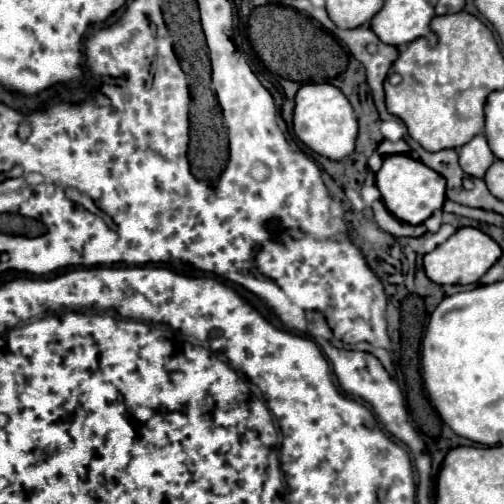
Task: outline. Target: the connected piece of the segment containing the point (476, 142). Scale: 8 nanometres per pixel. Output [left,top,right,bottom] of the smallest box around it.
[459,134,495,178]

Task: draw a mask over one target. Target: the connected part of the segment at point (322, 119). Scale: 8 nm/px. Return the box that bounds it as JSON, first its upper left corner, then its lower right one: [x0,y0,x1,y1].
[293,84,357,160]

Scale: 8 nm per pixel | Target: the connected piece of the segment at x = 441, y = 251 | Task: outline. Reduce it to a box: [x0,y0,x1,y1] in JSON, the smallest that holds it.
[423,228,501,284]

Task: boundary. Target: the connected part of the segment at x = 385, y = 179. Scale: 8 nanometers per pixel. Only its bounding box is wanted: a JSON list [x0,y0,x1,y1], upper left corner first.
[375,154,445,224]

